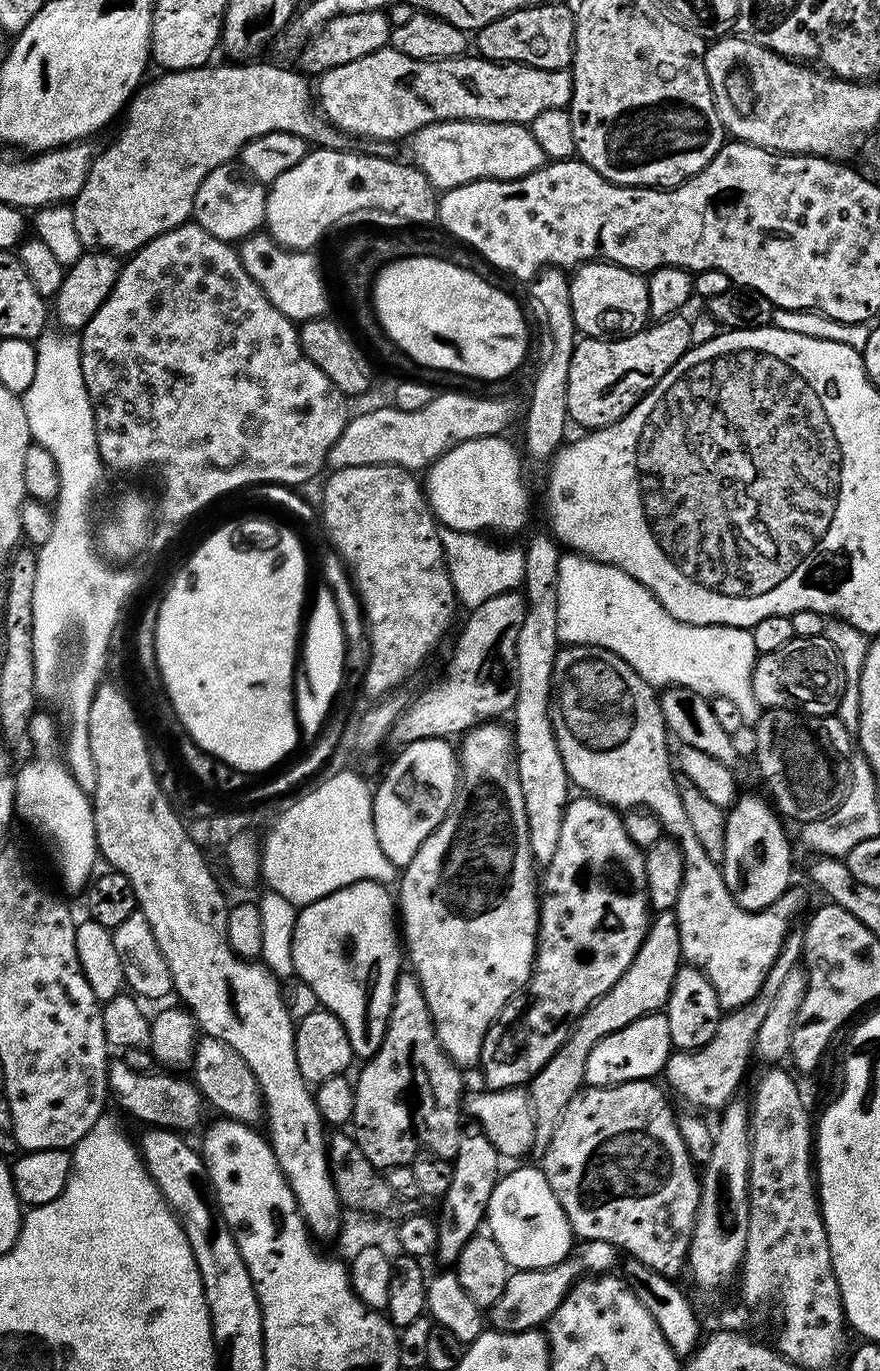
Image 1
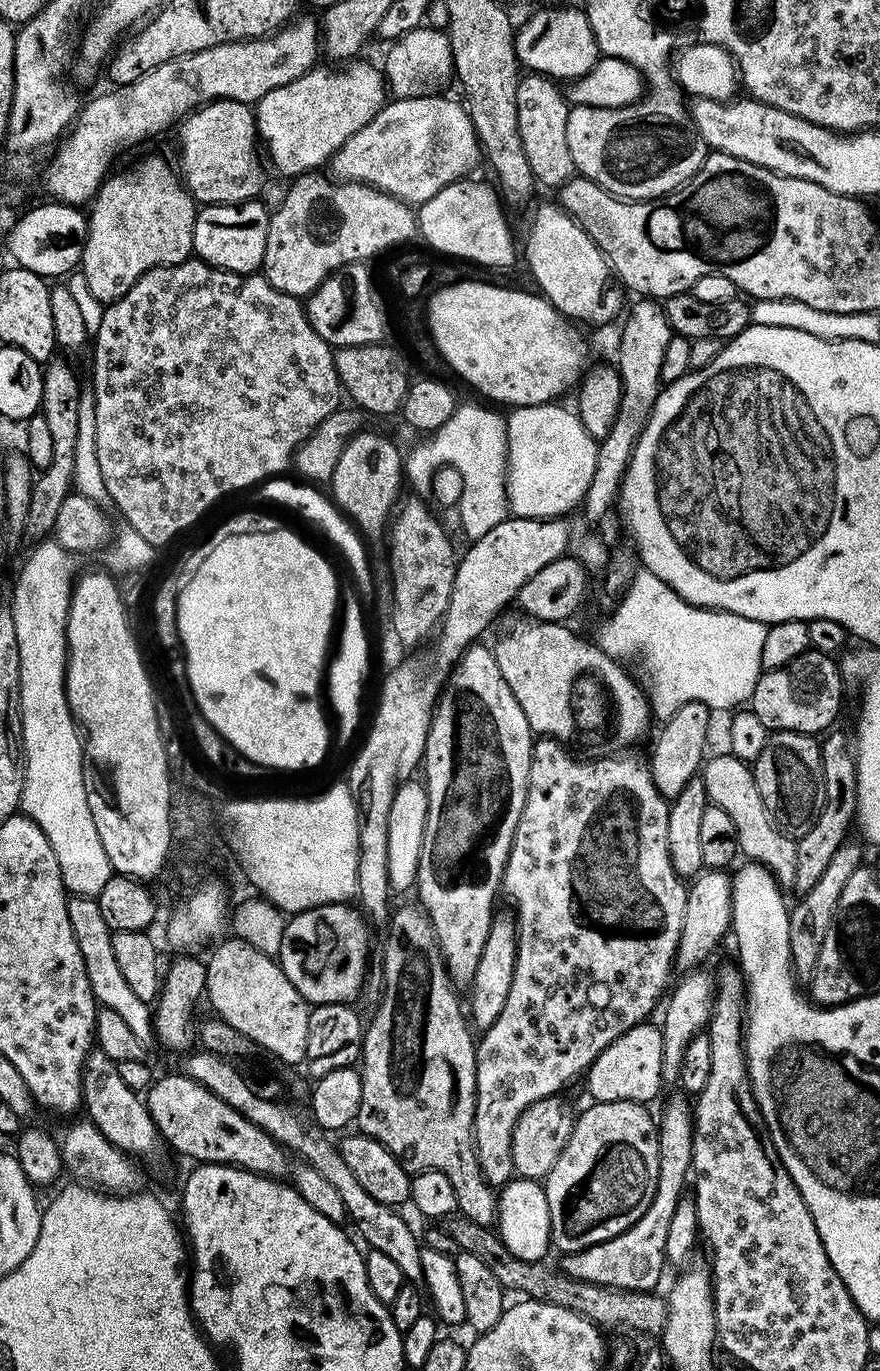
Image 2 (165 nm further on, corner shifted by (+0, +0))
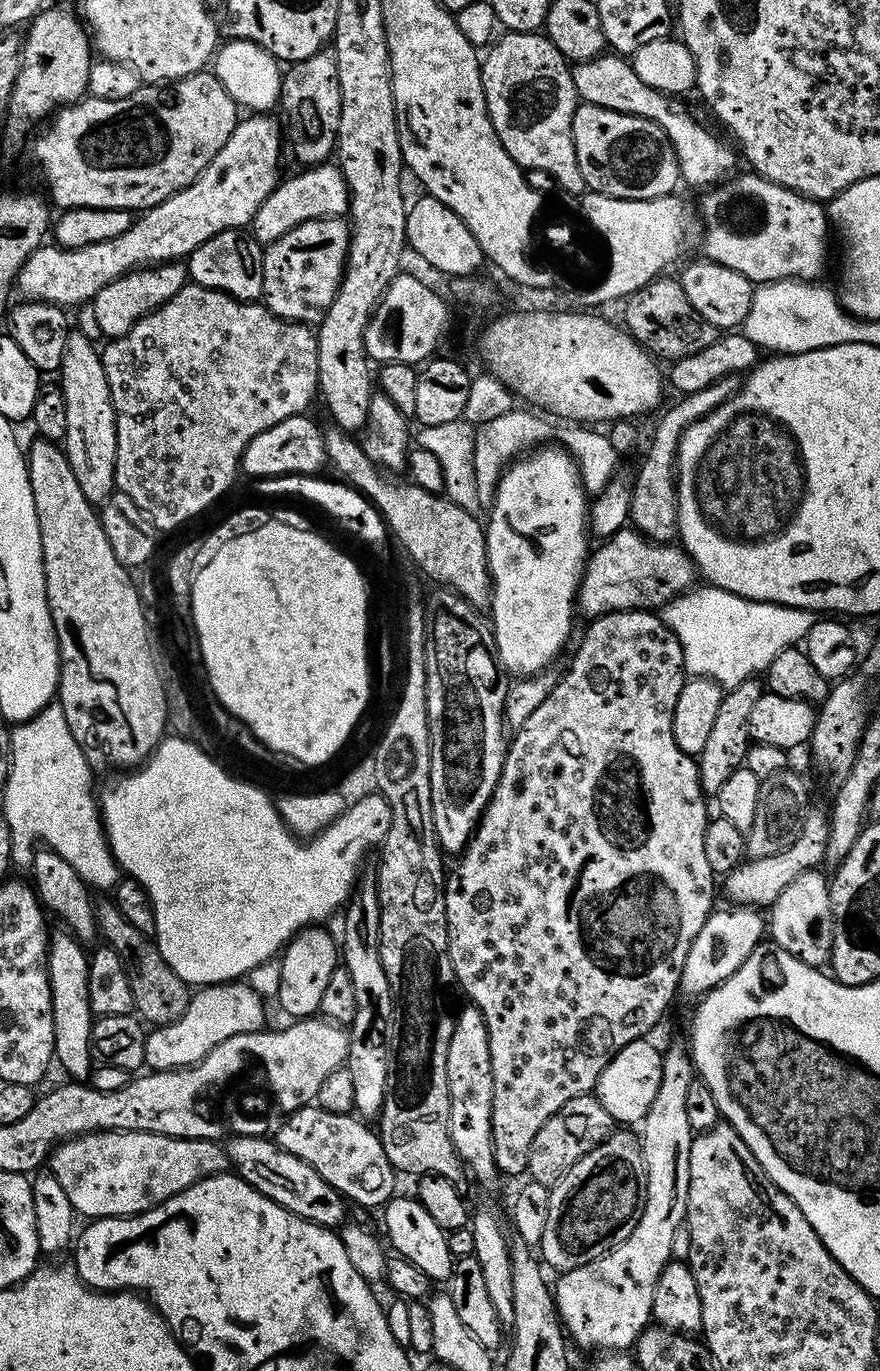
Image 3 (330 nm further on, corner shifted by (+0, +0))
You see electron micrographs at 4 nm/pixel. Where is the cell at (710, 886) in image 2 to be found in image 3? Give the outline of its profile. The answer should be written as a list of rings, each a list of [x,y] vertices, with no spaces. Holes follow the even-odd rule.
[[[809,811],[804,819],[802,834],[784,852],[779,852],[766,858],[748,858],[743,864],[739,864],[734,871],[723,877],[724,892],[729,896],[731,903],[736,906],[770,906],[798,878],[798,874],[815,869],[824,864],[826,854],[826,842],[828,841],[828,817],[822,811]]]

